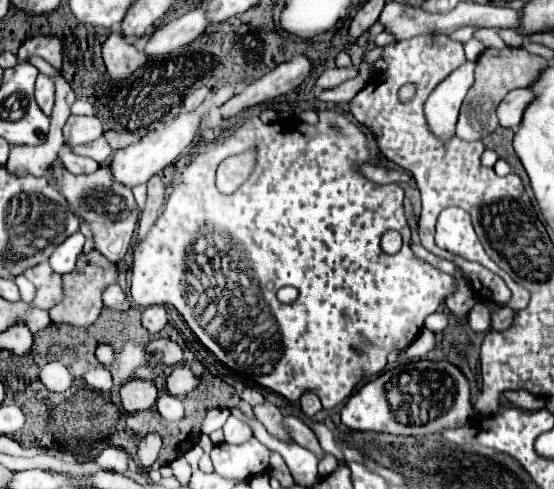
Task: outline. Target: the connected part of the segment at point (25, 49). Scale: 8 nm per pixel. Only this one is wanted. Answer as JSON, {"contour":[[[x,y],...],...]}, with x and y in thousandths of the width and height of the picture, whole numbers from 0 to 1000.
{"contour":[[[61,74],[61,78],[51,78],[51,82],[36,94],[32,119],[36,119],[36,127],[47,127],[58,110],[76,115],[76,119],[79,119],[87,131],[94,131],[101,143],[112,139],[116,102],[112,102],[112,82],[108,82],[105,74]]]}

